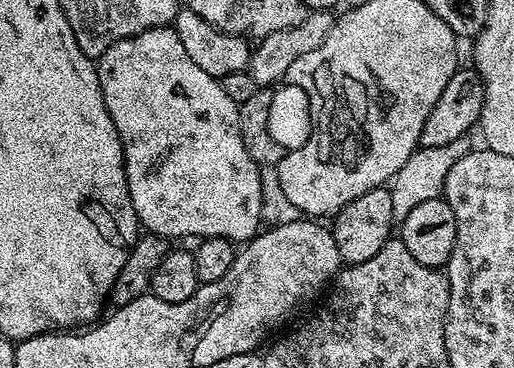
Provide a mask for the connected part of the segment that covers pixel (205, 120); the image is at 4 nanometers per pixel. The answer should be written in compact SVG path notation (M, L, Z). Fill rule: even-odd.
M158 26L152 30L143 30L140 34L134 34L132 38L117 40L117 44L110 46L110 48L106 50L97 60L97 69L99 72L101 92L103 93L103 99L105 100L105 108L109 112L109 116L117 128L119 139L123 145L123 163L127 168L127 187L129 188L129 196L133 200L135 214L139 218L140 227L142 227L146 233L156 234L157 236L168 240L174 240L174 238L195 238L194 240L202 240L204 238L228 238L231 242L236 244L246 244L250 242L256 234L260 233L261 223L263 222L263 217L261 216L261 176L259 175L261 166L260 163L253 160L253 156L249 156L249 152L245 148L245 140L239 131L240 107L233 100L229 100L229 96L225 96L225 88L223 87L223 83L220 79L209 76L209 72L205 72L205 68L197 68L197 64L193 64L193 60L189 56L189 52L185 52L185 44L181 44L181 36L178 32L171 26Z

